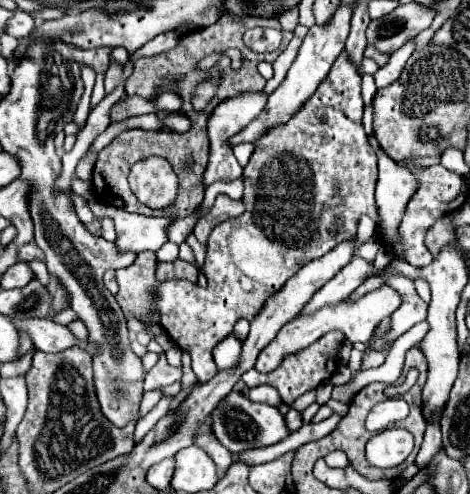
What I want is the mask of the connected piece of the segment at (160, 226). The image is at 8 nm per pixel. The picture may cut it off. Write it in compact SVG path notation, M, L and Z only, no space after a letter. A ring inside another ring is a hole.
M95 203L93 207L101 209L101 215L111 217L117 223L117 247L129 251L147 251L159 249L167 243L167 227L173 223L173 217L145 217L137 213L127 213L123 209L109 207L105 203Z

